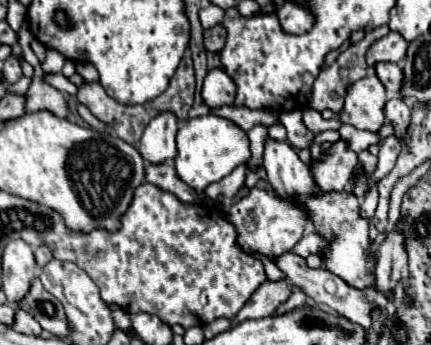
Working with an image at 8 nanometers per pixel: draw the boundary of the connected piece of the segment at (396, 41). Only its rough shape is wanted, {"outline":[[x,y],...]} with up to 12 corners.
{"outline":[[390,32],[370,46],[368,66],[400,62],[408,42]]}

